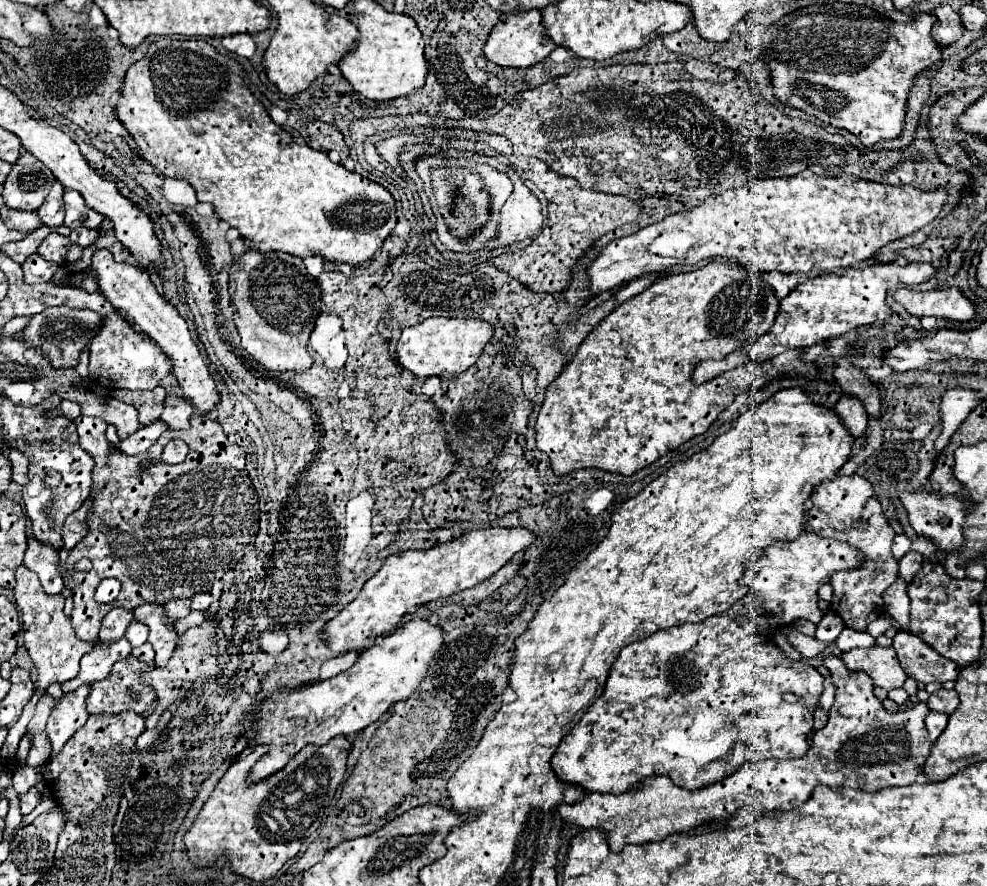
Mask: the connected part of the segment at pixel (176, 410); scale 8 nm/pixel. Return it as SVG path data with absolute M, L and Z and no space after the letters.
M168 392L160 420L166 422L170 430L186 430L186 428L190 428L192 412L194 412L194 406L186 398L182 398L174 392Z

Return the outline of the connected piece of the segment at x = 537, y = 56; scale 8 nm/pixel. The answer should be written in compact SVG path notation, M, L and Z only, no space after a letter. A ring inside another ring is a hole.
M528 10L528 12L508 12L498 20L498 24L490 30L484 54L498 66L514 66L514 68L528 68L544 60L556 44L548 38L544 26L542 26L542 14L540 10Z

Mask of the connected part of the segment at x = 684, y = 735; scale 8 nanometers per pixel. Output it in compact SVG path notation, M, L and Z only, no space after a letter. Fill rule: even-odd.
M802 532L794 542L782 544L782 542L774 542L768 548L764 548L764 554L760 556L760 560L752 560L746 565L746 570L740 584L748 587L748 593L736 606L732 606L730 610L722 612L722 616L710 616L704 622L698 624L678 624L666 630L658 630L652 636L632 642L630 646L626 646L618 660L614 662L608 682L604 686L602 696L598 696L594 700L594 704L586 710L586 714L580 718L580 722L574 726L574 730L562 740L560 748L556 750L554 758L552 758L552 768L556 772L556 776L562 782L568 784L578 784L580 788L584 788L586 792L626 792L632 784L638 784L640 778L648 778L648 776L670 776L674 784L686 788L686 790L698 790L698 788L706 788L710 784L716 784L718 780L724 780L726 776L734 774L736 768L740 768L744 762L750 760L764 760L764 758L802 758L808 750L808 734L812 728L812 712L814 706L822 694L822 674L812 668L812 666L804 666L800 662L790 662L786 660L786 656L780 652L780 648L774 644L772 640L772 632L780 628L780 624L794 624L796 620L810 620L814 624L818 624L822 620L822 612L818 608L818 588L826 582L830 582L830 578L834 576L834 572L840 570L850 570L850 568L860 568L864 562L864 556L858 548L834 540L834 538L822 538L814 532ZM784 694L794 694L798 700L796 702L786 702ZM724 716L730 716L732 722L724 720Z

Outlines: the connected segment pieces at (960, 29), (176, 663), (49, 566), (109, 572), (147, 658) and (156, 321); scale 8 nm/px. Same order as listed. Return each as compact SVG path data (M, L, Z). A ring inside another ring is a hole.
M948 4L934 8L932 14L938 18L938 22L934 26L934 32L932 32L932 36L934 36L934 40L936 40L938 46L944 48L944 46L956 42L966 32L964 26L960 24L958 12L954 12Z
M208 618L206 624L202 624L200 628L190 628L182 636L182 642L180 642L178 650L174 652L174 656L170 658L168 666L166 668L154 668L152 672L142 676L144 684L152 686L156 696L158 696L158 706L156 706L154 714L146 718L146 728L154 728L156 726L160 714L180 700L180 692L182 690L190 692L190 690L202 688L208 682L208 678L214 676L216 666L218 666L216 664L216 624L218 624L216 618Z
M28 538L28 550L24 556L24 566L40 576L40 582L48 594L60 594L64 582L58 574L58 550L42 546L36 538Z
M78 416L74 420L80 436L80 446L94 456L96 468L94 468L94 510L88 516L88 528L90 532L86 538L76 544L70 550L68 556L68 570L72 572L70 576L70 590L72 590L72 600L74 600L74 610L72 610L72 626L76 630L76 636L86 640L86 642L96 642L100 631L102 618L116 606L124 610L134 610L136 606L142 606L146 602L156 602L156 604L166 604L176 598L192 598L194 594L206 592L204 588L208 584L208 572L220 572L224 576L226 570L232 570L232 544L226 540L228 532L228 518L216 518L214 510L230 510L228 506L218 506L218 484L216 480L208 478L206 474L192 474L192 472L182 472L182 470L164 470L164 468L176 468L176 466L164 466L164 462L158 458L162 452L162 436L160 440L144 454L138 456L128 456L120 452L118 448L110 446L104 432L106 432L106 422L98 418L88 418L88 416ZM140 458L154 458L156 464L146 472L138 474L138 464ZM80 558L90 558L94 568L90 572L74 572L74 564ZM104 578L116 578L122 584L122 590L118 598L112 604L98 604L94 600L96 586Z
M146 642L146 644L142 644L140 648L134 648L134 652L132 652L138 660L144 660L144 662L154 662L154 648L152 648L152 644L150 642Z
M98 250L92 258L92 268L98 272L98 286L100 292L106 296L114 308L122 310L128 320L140 326L142 332L146 332L172 360L174 374L180 382L182 392L186 392L186 398L200 410L200 412L212 412L216 404L220 402L220 394L216 390L216 382L208 372L208 366L204 358L200 356L200 350L196 342L190 336L188 324L176 308L162 298L162 294L156 290L156 286L150 282L150 274L144 268L136 268L132 264L116 264L112 254L108 250Z

